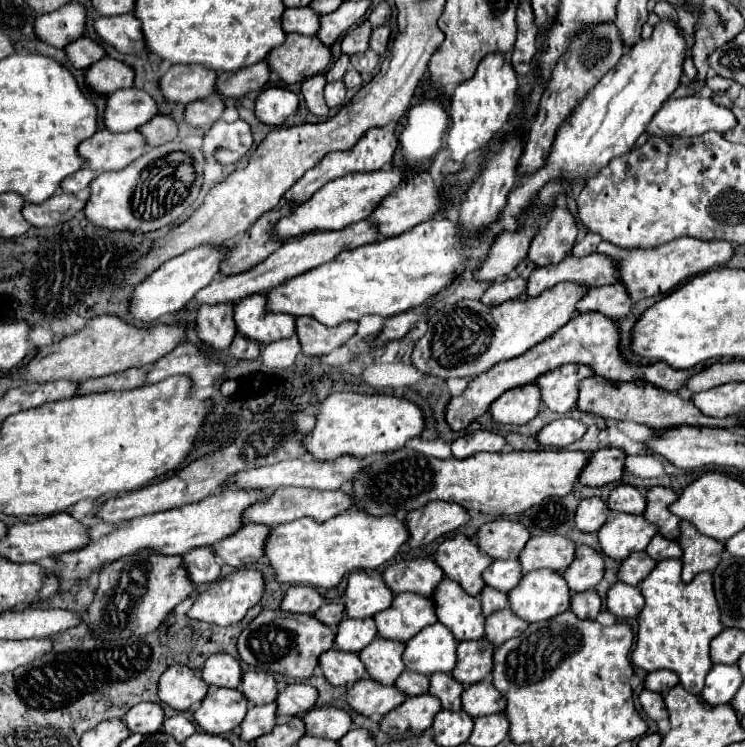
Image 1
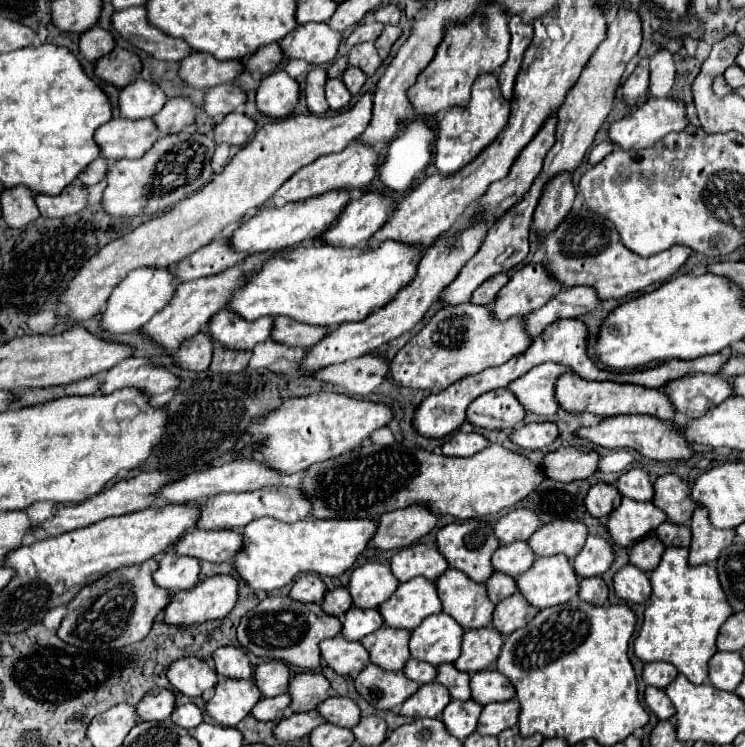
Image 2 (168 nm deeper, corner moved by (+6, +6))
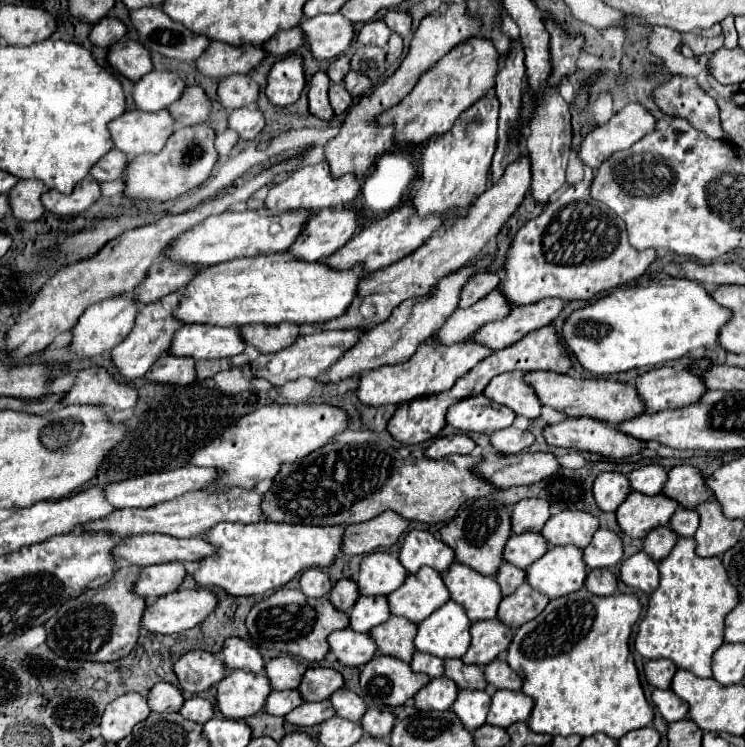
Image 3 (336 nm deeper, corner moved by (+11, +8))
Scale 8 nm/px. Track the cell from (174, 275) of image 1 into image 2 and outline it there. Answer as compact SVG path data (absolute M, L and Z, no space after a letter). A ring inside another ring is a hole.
M139 267L131 271L111 293L101 325L109 333L131 333L139 327L143 327L157 311L161 311L175 293L177 285L177 275L173 269L167 267Z

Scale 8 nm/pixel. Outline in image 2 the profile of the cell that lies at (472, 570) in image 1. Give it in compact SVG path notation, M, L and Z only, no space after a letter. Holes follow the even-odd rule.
M475 519L467 523L449 523L437 531L437 549L447 559L449 567L463 571L475 583L485 583L491 577L493 573L491 555L497 547L499 547L499 541L493 537L491 525L483 523L483 519L481 521Z

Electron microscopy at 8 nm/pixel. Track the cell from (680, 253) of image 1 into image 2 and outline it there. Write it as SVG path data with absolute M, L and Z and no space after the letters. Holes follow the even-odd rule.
M585 207L573 209L569 217L543 239L543 243L547 247L543 263L565 287L589 285L597 289L601 299L621 299L623 295L643 291L649 285L663 283L673 277L693 253L685 245L673 245L671 249L665 249L657 255L639 257L621 245L621 239L609 221L603 221L603 217L591 213Z

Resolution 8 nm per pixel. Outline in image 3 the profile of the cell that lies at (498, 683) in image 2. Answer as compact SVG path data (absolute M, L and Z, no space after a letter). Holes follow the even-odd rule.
M494 659L490 665L484 667L484 675L490 687L494 689L520 689L522 687L522 677L510 669L510 665L502 659Z

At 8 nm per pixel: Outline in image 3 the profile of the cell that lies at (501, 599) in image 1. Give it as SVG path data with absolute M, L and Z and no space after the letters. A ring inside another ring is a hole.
M502 563L500 571L496 573L496 581L502 587L502 595L512 595L526 581L526 571L510 563Z

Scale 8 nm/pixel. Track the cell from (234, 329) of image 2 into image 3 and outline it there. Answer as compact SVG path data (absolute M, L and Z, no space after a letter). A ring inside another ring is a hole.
M180 327L166 353L198 361L234 357L244 349L236 327Z

